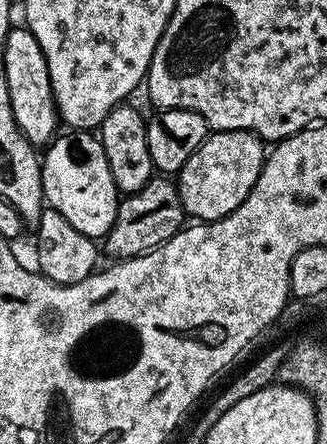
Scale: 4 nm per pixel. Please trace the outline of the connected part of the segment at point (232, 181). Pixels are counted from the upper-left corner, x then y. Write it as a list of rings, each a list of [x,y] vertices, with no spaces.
[[[217,130],[208,133],[197,152],[179,169],[177,185],[184,215],[200,223],[229,216],[249,196],[265,165],[265,143],[248,130]]]

